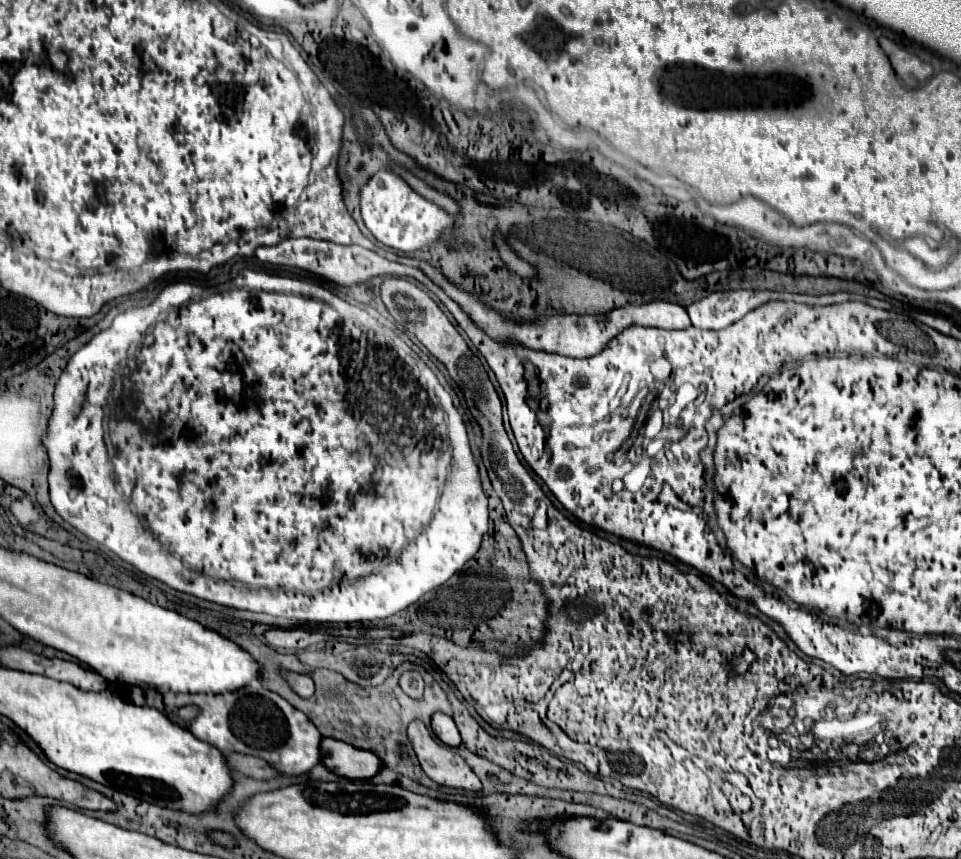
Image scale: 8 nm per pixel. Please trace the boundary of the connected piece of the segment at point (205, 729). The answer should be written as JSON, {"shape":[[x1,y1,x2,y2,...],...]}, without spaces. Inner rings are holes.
{"shape":[[259,683,247,691,235,691,235,695,179,695,167,691,167,695,161,697,157,691,151,691,151,695,145,695,145,705,159,707,161,711,165,705,167,713,175,713,185,705,199,707,199,715,187,723,187,729,197,739,215,745,225,755,245,753,261,757,283,775,301,775,321,763,323,735,319,735,317,727,307,715,295,711,283,697]]}

